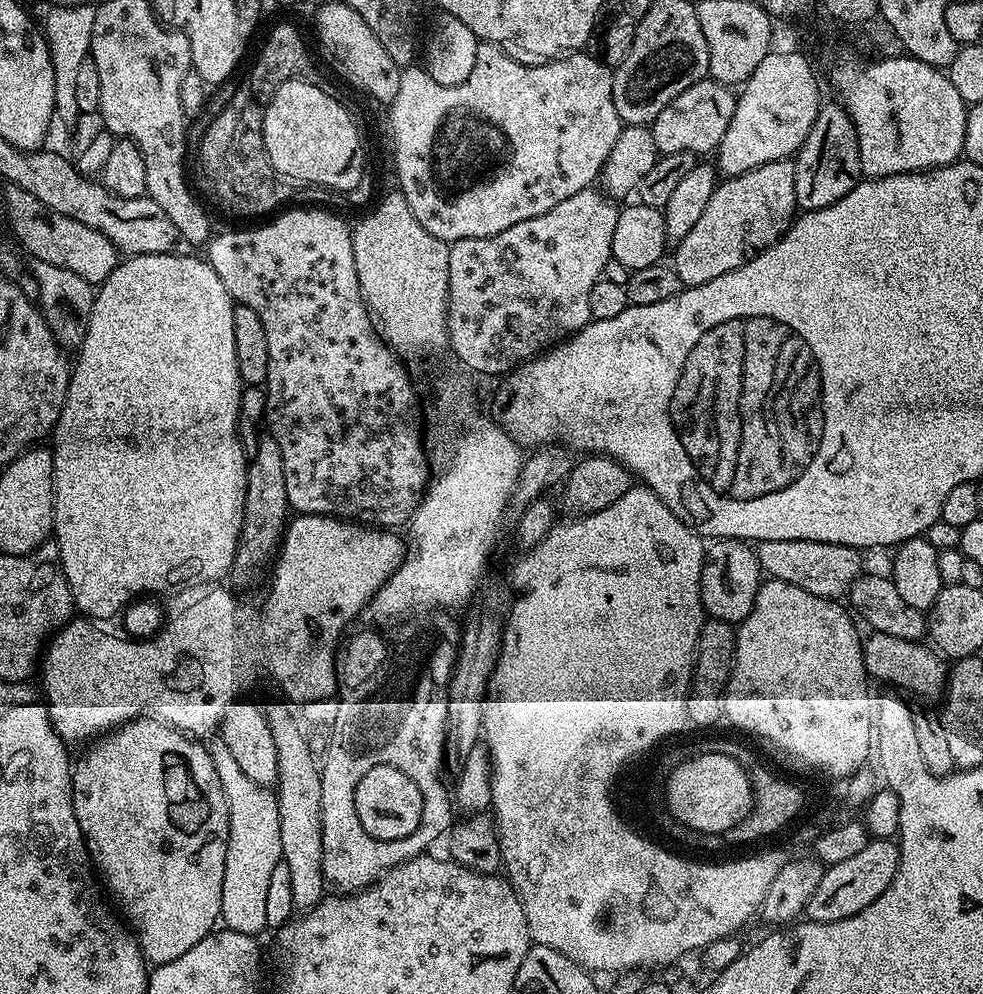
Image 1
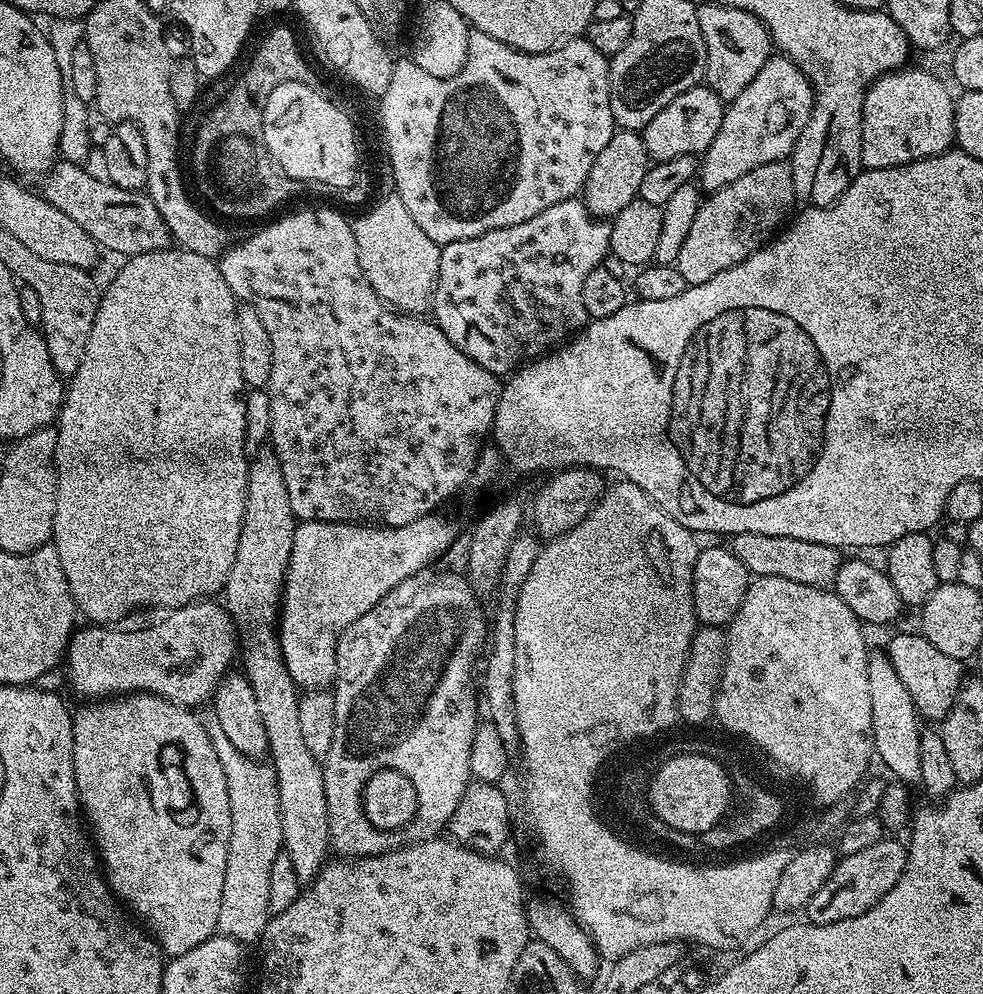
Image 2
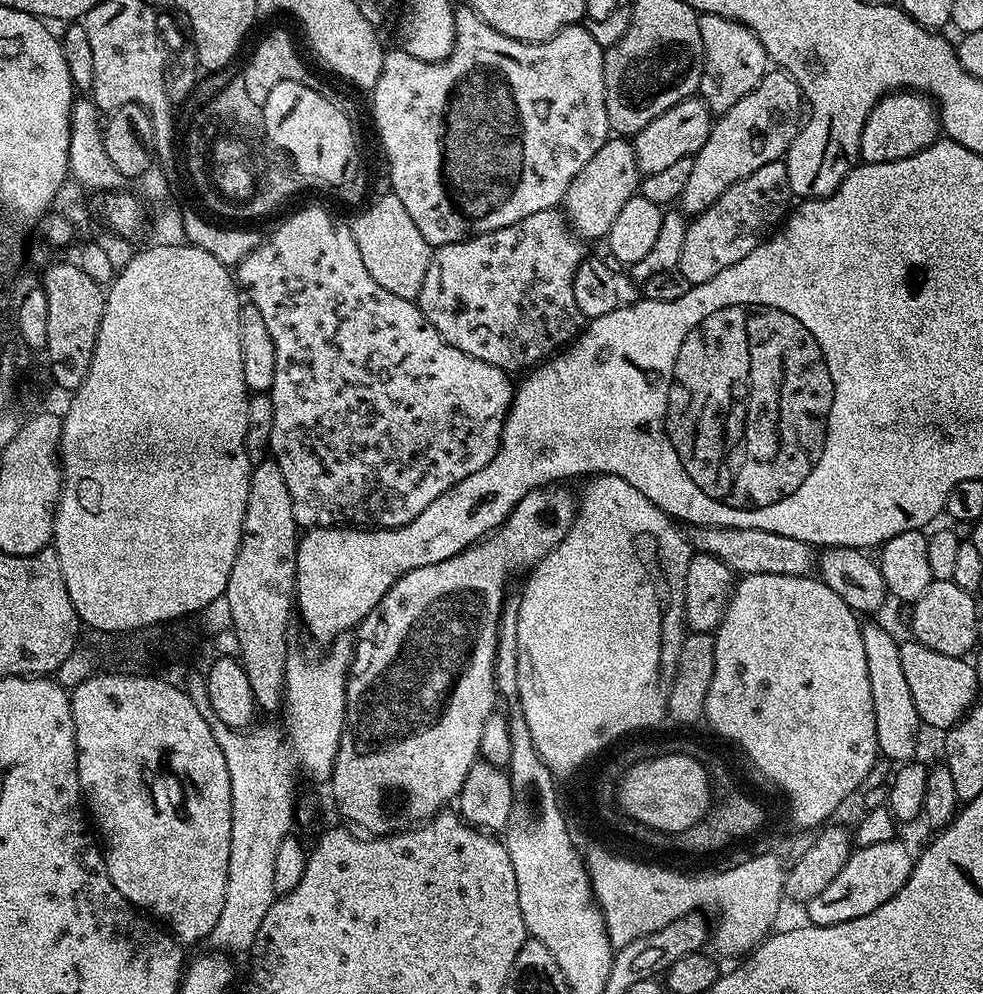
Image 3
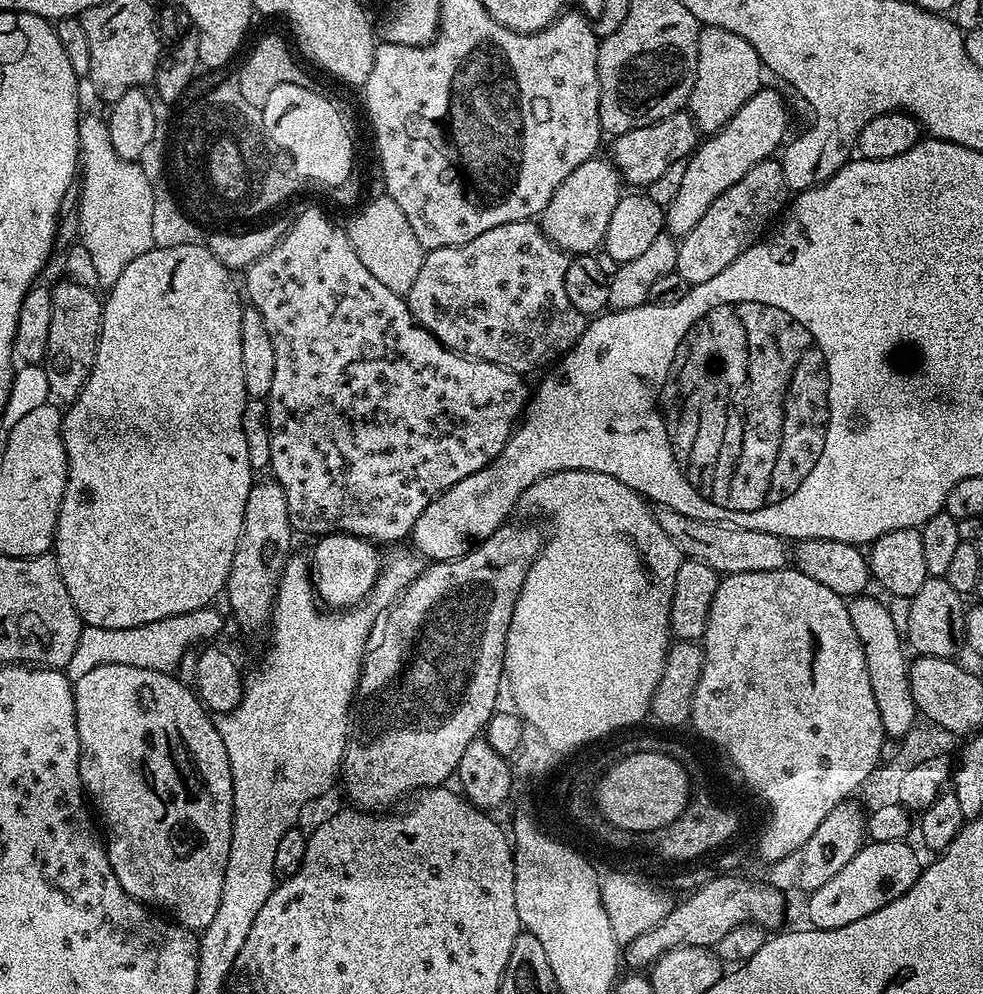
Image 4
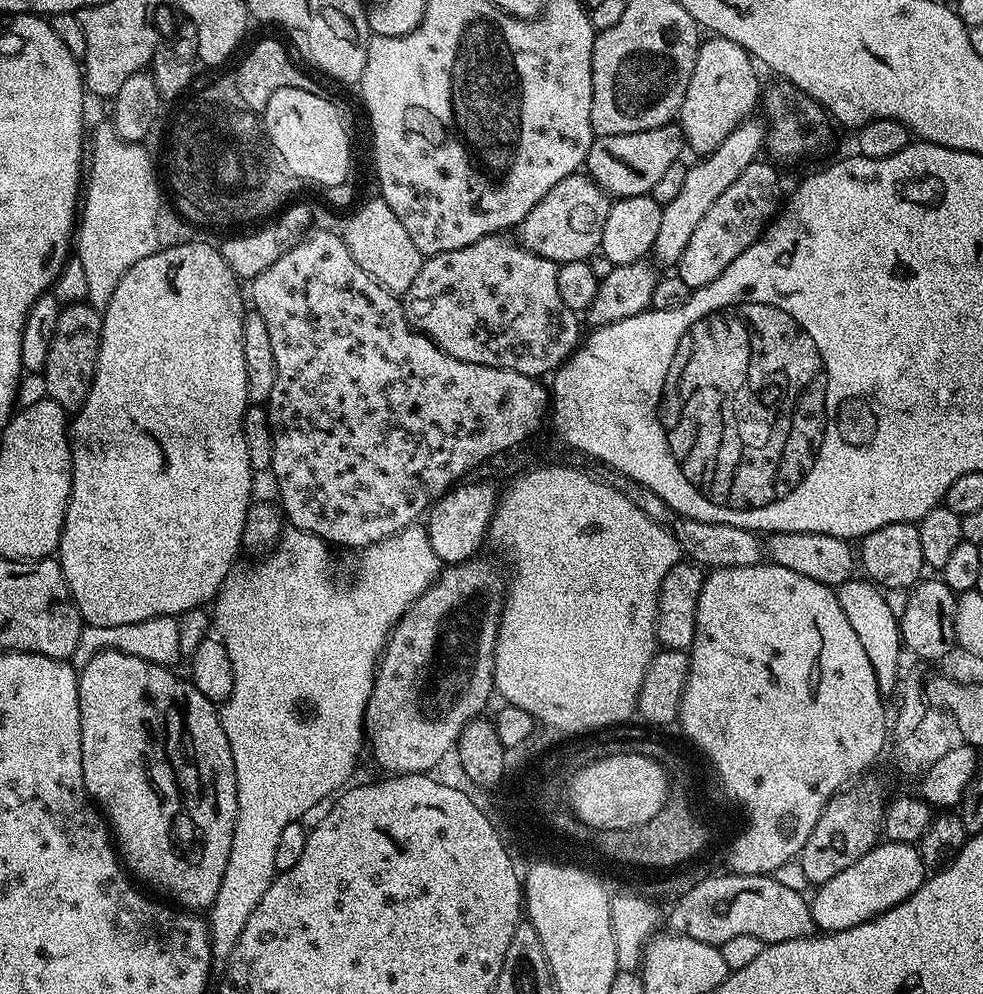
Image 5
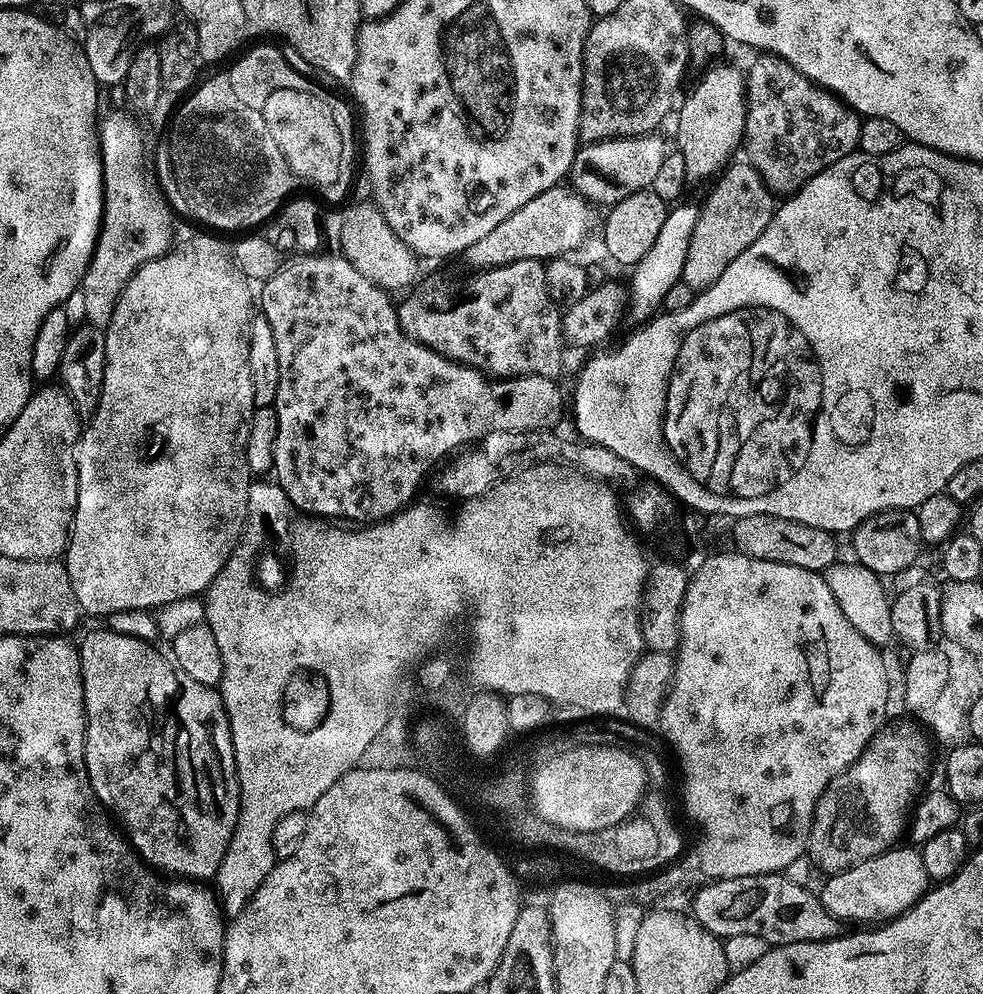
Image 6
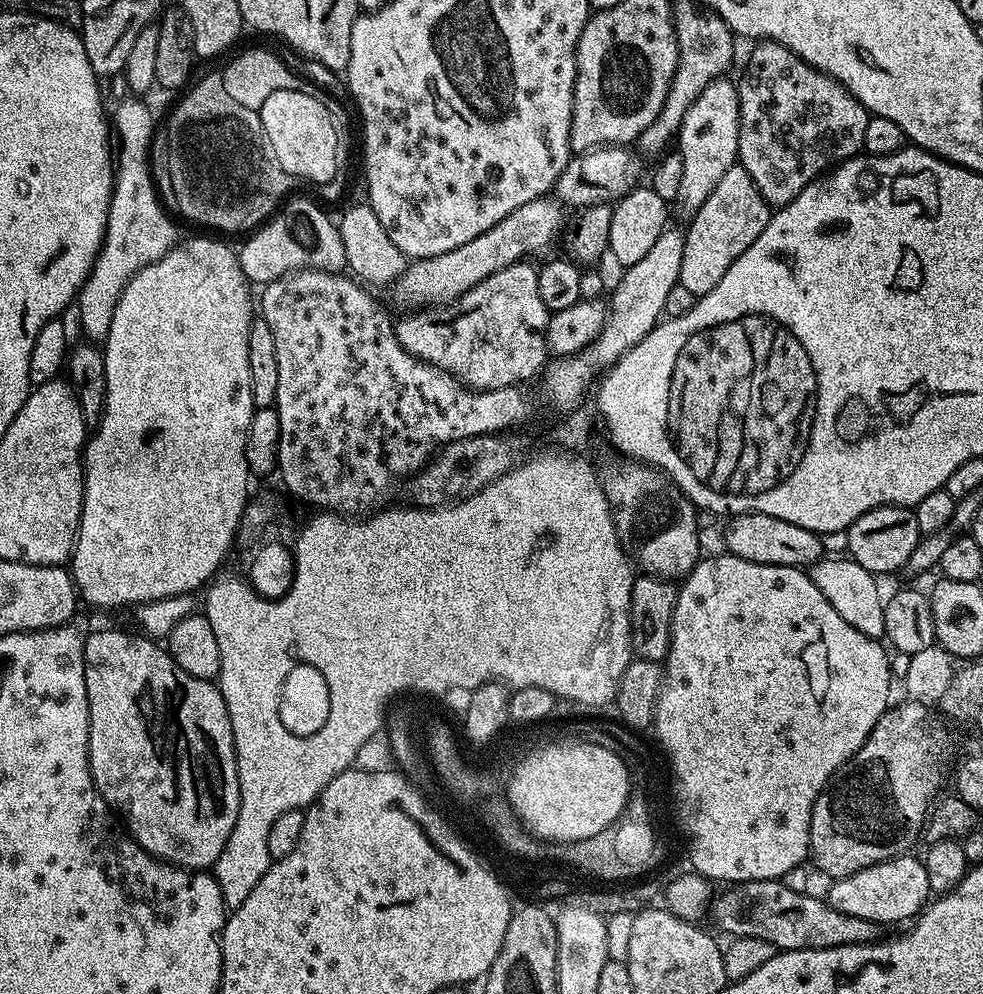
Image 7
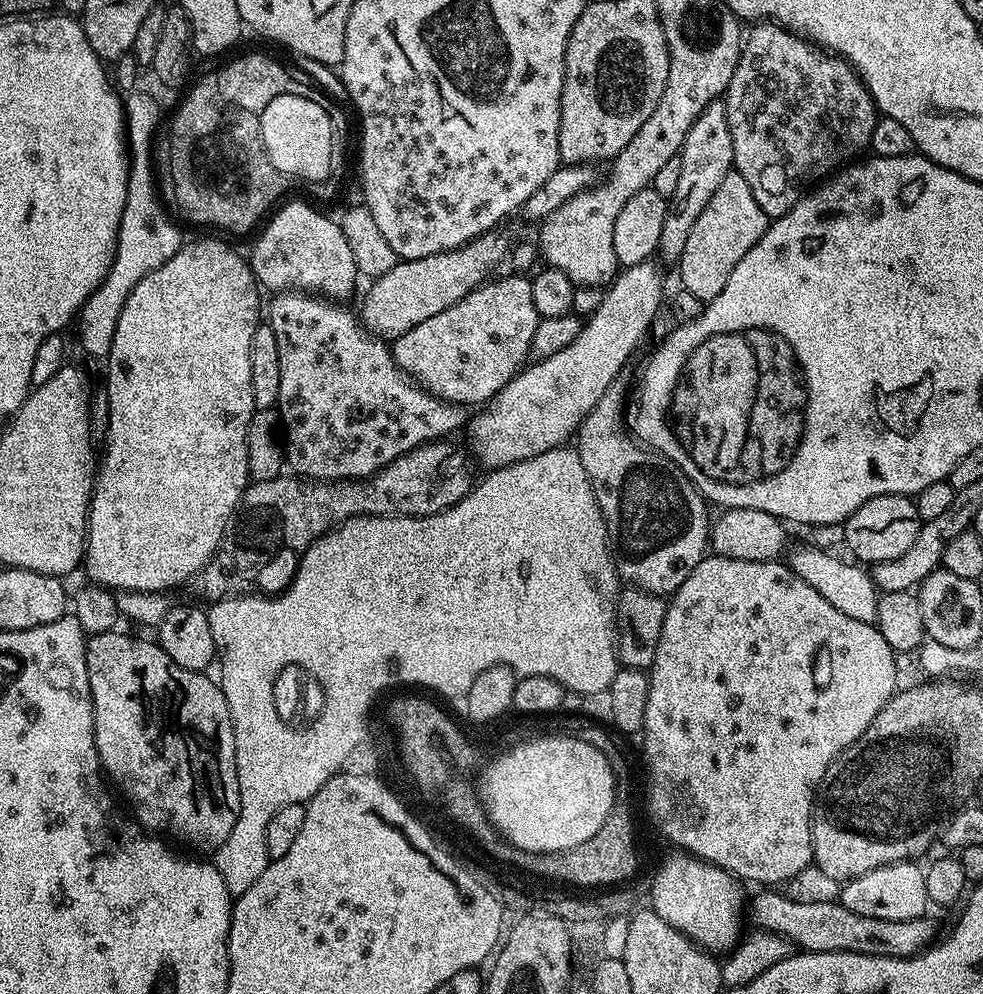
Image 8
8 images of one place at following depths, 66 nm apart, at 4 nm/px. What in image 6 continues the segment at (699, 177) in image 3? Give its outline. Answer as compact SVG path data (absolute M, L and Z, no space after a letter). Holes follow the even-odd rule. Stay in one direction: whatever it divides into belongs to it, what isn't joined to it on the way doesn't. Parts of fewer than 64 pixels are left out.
M680 202L669 207L666 222L662 222L658 239L631 269L634 282L632 281L630 288L634 293L634 308L640 312L655 313L660 308L662 298L666 298L666 290L670 290L670 286L674 286L674 282L678 282L684 275L686 253L690 250L690 234L694 234L694 222L698 222L700 213L695 203L693 205L684 203Z

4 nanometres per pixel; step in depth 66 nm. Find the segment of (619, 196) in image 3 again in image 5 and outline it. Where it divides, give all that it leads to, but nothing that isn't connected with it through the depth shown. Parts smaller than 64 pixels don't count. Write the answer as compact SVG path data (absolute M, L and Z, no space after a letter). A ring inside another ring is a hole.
M583 171L570 174L522 218L518 226L519 243L534 254L552 260L556 265L588 260L597 255L602 242L602 226L606 226L606 214L610 197L604 189L592 181Z

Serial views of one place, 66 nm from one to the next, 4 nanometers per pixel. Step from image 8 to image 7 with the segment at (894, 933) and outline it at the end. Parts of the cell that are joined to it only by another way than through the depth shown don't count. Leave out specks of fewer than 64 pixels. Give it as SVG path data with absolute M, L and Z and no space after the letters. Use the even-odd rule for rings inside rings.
M783 879L779 880L747 880L741 884L734 884L728 887L725 887L723 890L724 893L720 897L713 899L710 904L710 917L721 928L724 932L729 932L729 937L735 938L737 936L749 936L755 940L764 940L767 944L771 944L773 949L776 950L800 950L802 948L833 948L834 946L842 946L843 944L870 944L873 943L881 935L879 932L882 932L881 925L870 922L866 918L854 918L850 914L842 914L838 910L834 910L828 904L827 899L821 898L820 900L816 896L807 896L804 892L799 892L796 888L791 888L790 885L784 884Z

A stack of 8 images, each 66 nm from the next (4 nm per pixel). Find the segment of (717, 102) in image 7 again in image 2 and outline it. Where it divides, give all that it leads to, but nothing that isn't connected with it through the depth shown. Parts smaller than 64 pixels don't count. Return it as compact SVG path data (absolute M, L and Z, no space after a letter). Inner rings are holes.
M700 4L697 7L698 26L702 26L702 38L706 42L706 70L704 80L707 87L714 90L721 100L731 102L754 82L758 70L773 55L774 45L768 34L768 28L752 12L716 4Z

